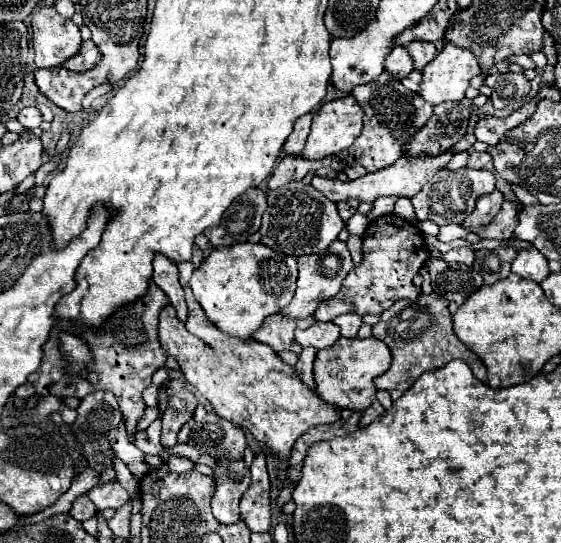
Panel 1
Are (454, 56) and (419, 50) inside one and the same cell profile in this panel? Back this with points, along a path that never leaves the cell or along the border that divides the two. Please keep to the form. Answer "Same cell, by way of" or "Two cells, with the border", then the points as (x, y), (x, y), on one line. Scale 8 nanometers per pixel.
Two cells, with the border (422, 72), (424, 67), (430, 61), (433, 61), (434, 57), (444, 48), (445, 42)

